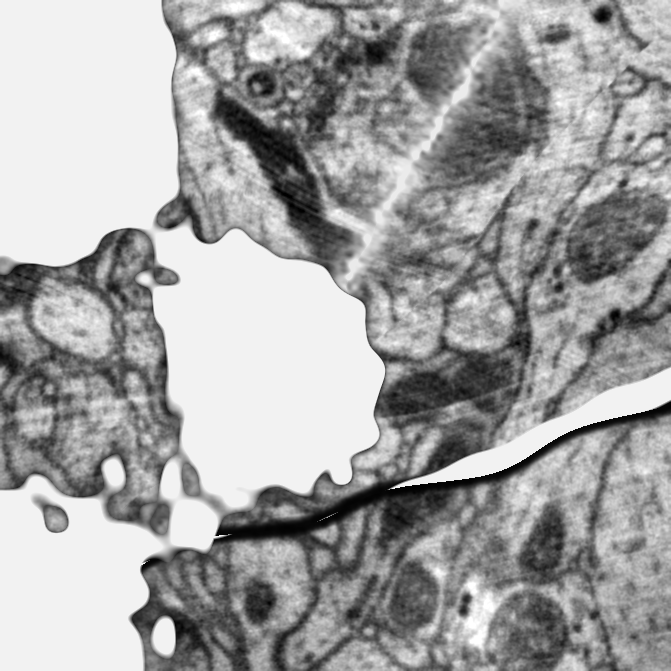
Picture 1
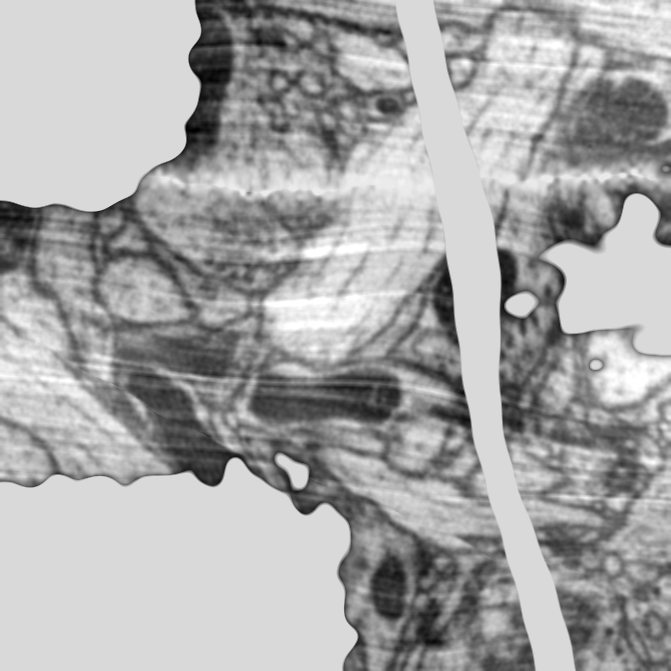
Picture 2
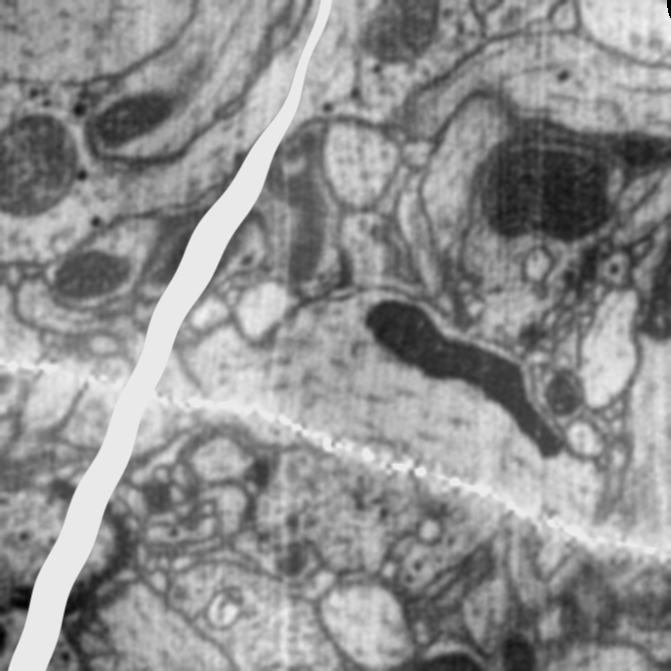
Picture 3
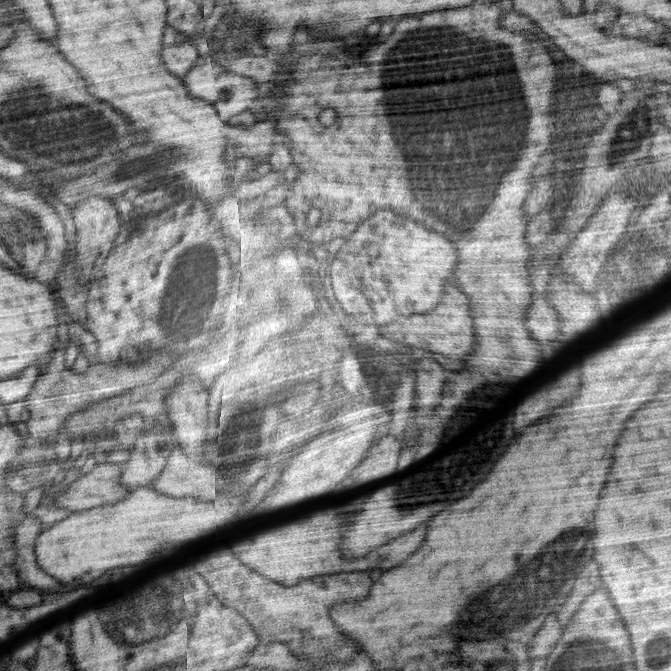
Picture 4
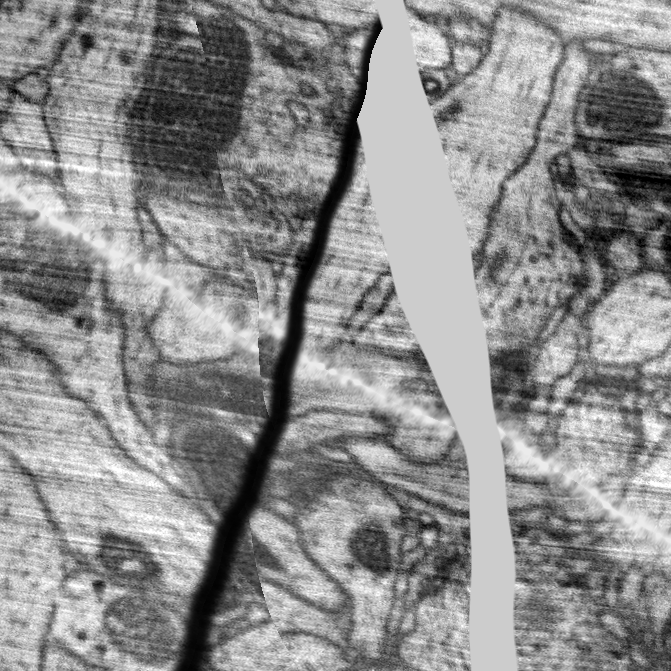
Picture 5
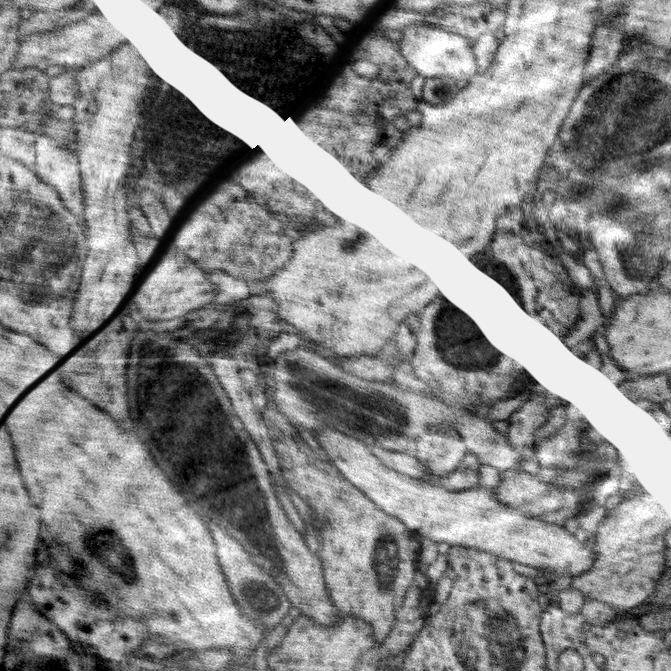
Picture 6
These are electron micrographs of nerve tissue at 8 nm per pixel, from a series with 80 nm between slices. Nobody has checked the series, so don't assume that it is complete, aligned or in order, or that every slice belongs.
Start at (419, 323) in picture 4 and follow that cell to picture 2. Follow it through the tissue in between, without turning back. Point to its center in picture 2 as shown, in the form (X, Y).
(138, 290)

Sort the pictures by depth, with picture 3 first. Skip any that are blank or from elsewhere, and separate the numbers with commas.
3, 1, 5, 2, 6, 4

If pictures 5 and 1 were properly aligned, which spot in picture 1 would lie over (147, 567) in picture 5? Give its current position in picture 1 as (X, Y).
(522, 570)

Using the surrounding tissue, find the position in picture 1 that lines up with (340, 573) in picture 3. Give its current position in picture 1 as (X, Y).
(131, 347)

